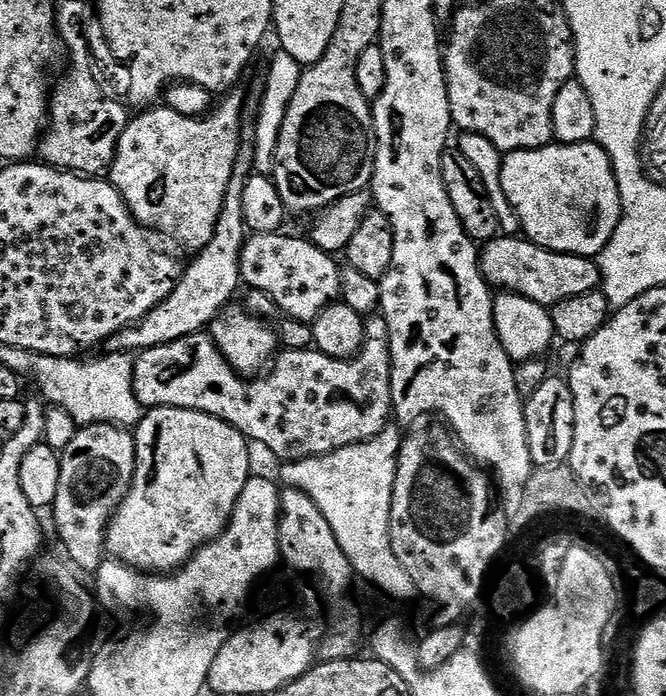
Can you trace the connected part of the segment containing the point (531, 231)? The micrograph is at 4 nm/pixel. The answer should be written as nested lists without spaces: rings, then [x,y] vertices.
[[[553,142],[545,148],[518,150],[504,156],[502,190],[520,220],[520,231],[527,239],[546,250],[575,256],[599,257],[620,224],[620,191],[616,171],[601,144],[561,144]]]

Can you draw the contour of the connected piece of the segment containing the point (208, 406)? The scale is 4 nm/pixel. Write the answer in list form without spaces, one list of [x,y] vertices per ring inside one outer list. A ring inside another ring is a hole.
[[[377,314],[367,321],[364,329],[364,344],[360,347],[360,353],[357,356],[351,356],[349,360],[339,360],[330,358],[326,354],[304,348],[292,348],[289,352],[281,351],[279,355],[271,361],[270,369],[272,373],[269,376],[257,375],[255,378],[245,378],[241,373],[235,372],[226,362],[226,358],[218,350],[218,346],[213,342],[211,335],[207,331],[195,332],[186,338],[178,338],[174,342],[166,342],[162,346],[154,346],[146,351],[139,353],[135,357],[133,366],[133,390],[137,395],[141,409],[150,408],[181,408],[182,410],[194,410],[195,412],[205,412],[238,430],[243,434],[245,440],[253,445],[261,444],[268,452],[273,452],[280,459],[280,462],[291,462],[294,460],[308,460],[311,456],[325,456],[334,450],[342,450],[351,444],[361,444],[367,440],[372,440],[375,436],[380,436],[382,430],[389,427],[392,415],[392,391],[390,390],[390,374],[392,373],[392,359],[390,358],[390,342],[388,341],[388,327],[384,317]]]

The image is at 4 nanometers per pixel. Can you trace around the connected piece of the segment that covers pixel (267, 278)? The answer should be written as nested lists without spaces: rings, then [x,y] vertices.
[[[258,232],[244,241],[240,259],[240,279],[245,285],[265,292],[286,315],[304,326],[326,310],[326,306],[337,303],[340,295],[340,269],[337,257],[323,252],[312,244],[311,239],[299,240],[296,236],[284,236],[274,232]]]

